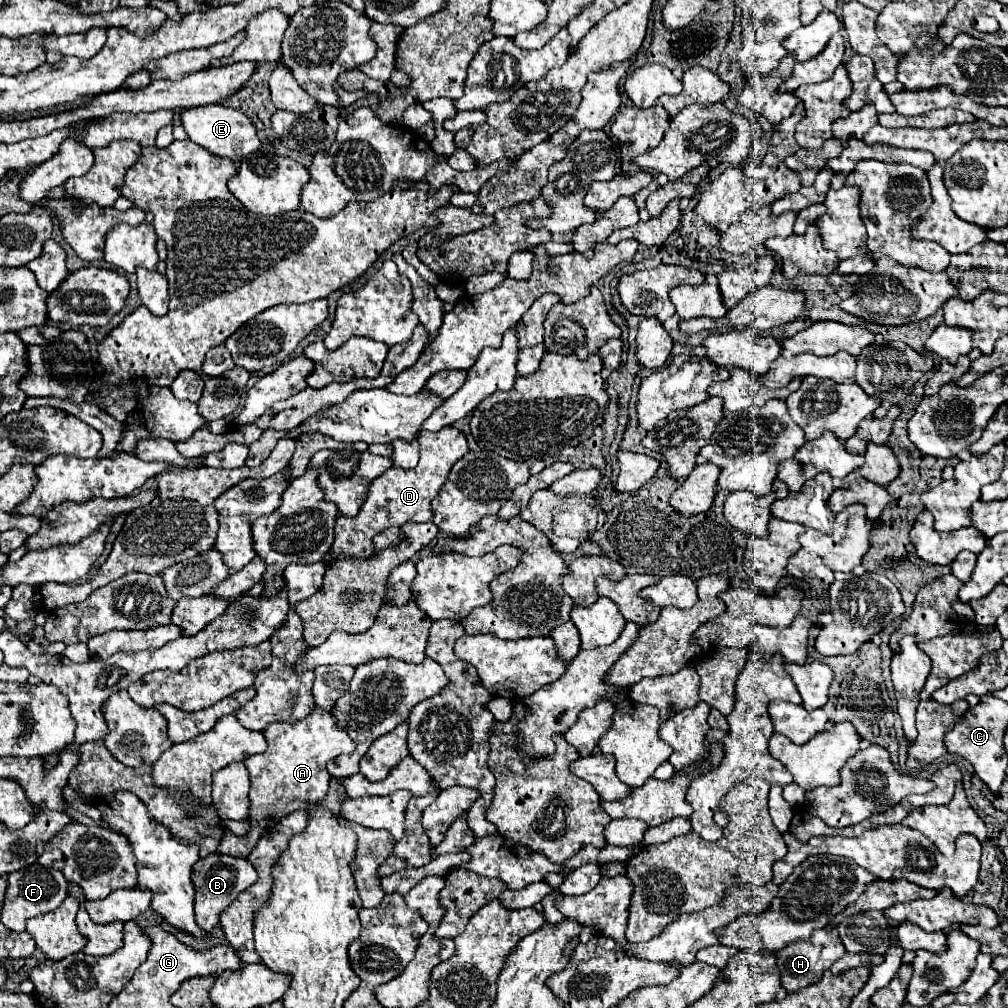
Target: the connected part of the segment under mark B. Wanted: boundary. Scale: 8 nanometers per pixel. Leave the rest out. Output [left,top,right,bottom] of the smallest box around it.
[192,855,258,933]

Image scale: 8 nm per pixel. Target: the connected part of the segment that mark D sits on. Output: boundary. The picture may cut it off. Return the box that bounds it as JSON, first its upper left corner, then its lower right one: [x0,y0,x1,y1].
[330,427,468,559]

